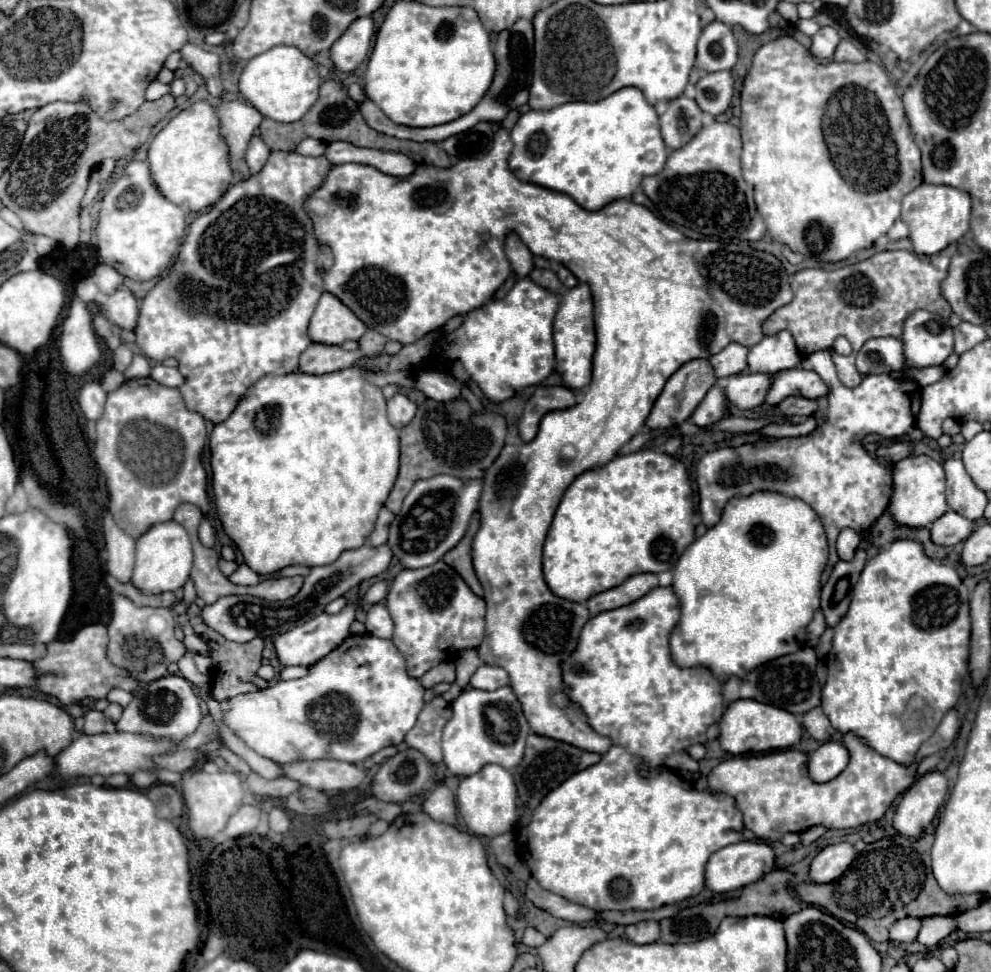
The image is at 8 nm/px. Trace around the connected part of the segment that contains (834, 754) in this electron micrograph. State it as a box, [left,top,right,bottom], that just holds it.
[807,742,847,782]

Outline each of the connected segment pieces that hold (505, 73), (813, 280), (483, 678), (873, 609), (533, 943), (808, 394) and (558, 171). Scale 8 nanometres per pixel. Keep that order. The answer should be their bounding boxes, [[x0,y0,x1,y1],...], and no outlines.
[[359,20,533,142],[763,250,951,386],[469,664,509,690],[823,540,971,766],[521,928,547,948],[765,368,827,406],[509,86,667,210]]

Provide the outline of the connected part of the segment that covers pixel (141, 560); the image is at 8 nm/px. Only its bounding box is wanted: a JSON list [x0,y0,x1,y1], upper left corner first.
[131,520,193,594]

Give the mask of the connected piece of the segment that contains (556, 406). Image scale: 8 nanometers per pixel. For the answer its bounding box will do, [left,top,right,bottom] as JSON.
[519,386,575,442]

